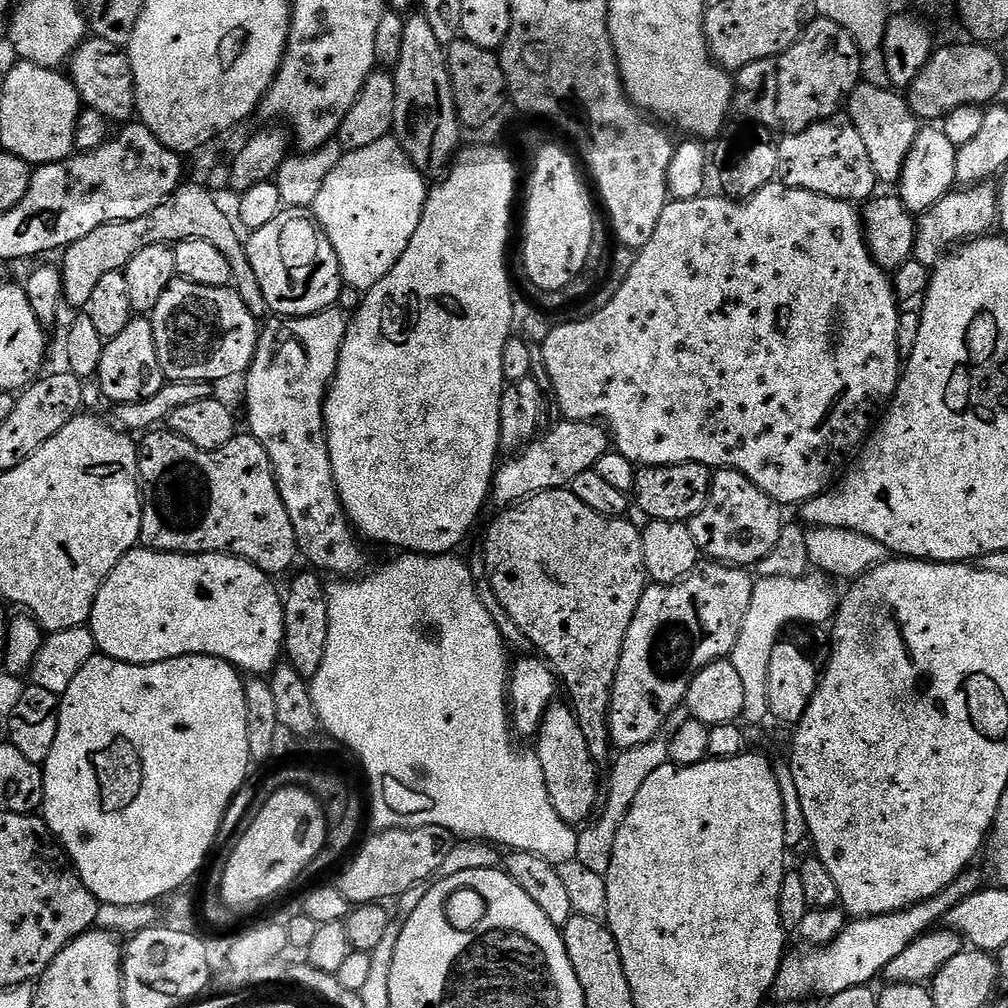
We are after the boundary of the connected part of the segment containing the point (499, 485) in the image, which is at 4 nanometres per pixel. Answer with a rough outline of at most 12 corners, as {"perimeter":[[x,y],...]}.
{"perimeter":[[565,419],[497,467],[511,506],[567,489],[610,450],[596,422]]}

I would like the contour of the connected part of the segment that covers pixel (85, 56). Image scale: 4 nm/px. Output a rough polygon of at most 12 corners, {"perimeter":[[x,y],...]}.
{"perimeter":[[85,39],[70,79],[109,122],[136,116],[136,87],[121,45]]}

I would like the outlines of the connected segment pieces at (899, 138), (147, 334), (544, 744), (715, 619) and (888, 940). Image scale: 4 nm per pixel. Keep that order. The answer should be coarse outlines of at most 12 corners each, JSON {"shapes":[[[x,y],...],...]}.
{"shapes":[[[861,82],[848,95],[881,185],[899,185],[918,121],[903,95]],[[148,318],[107,341],[98,373],[112,406],[165,384]],[[553,702],[534,751],[558,817],[598,808],[598,765],[576,713]],[[701,562],[645,587],[608,711],[653,740],[731,655],[754,576]],[[969,870],[901,912],[853,919],[789,951],[774,996],[871,985],[910,942],[981,891]]]}

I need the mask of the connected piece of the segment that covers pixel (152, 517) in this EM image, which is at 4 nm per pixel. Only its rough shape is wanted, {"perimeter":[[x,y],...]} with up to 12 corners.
{"perimeter":[[139,441],[140,544],[298,560],[270,454]]}

